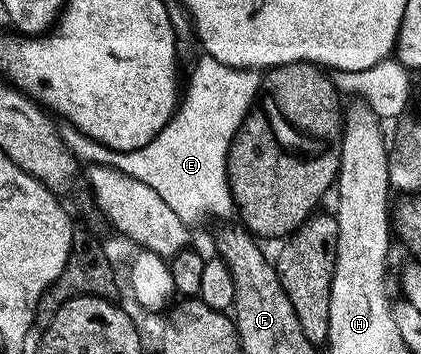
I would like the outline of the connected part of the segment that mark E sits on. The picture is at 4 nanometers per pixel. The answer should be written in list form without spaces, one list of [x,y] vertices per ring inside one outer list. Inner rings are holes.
[[[208,55],[200,58],[191,78],[188,81],[186,78],[182,104],[176,108],[171,122],[145,147],[133,151],[111,149],[111,157],[107,157],[107,165],[153,187],[153,191],[157,191],[157,195],[161,195],[161,199],[169,203],[173,215],[180,217],[188,227],[195,227],[198,221],[203,221],[206,217],[227,217],[230,213],[232,216],[231,188],[227,185],[227,156],[241,123],[261,93],[261,77],[256,70],[238,69]]]

